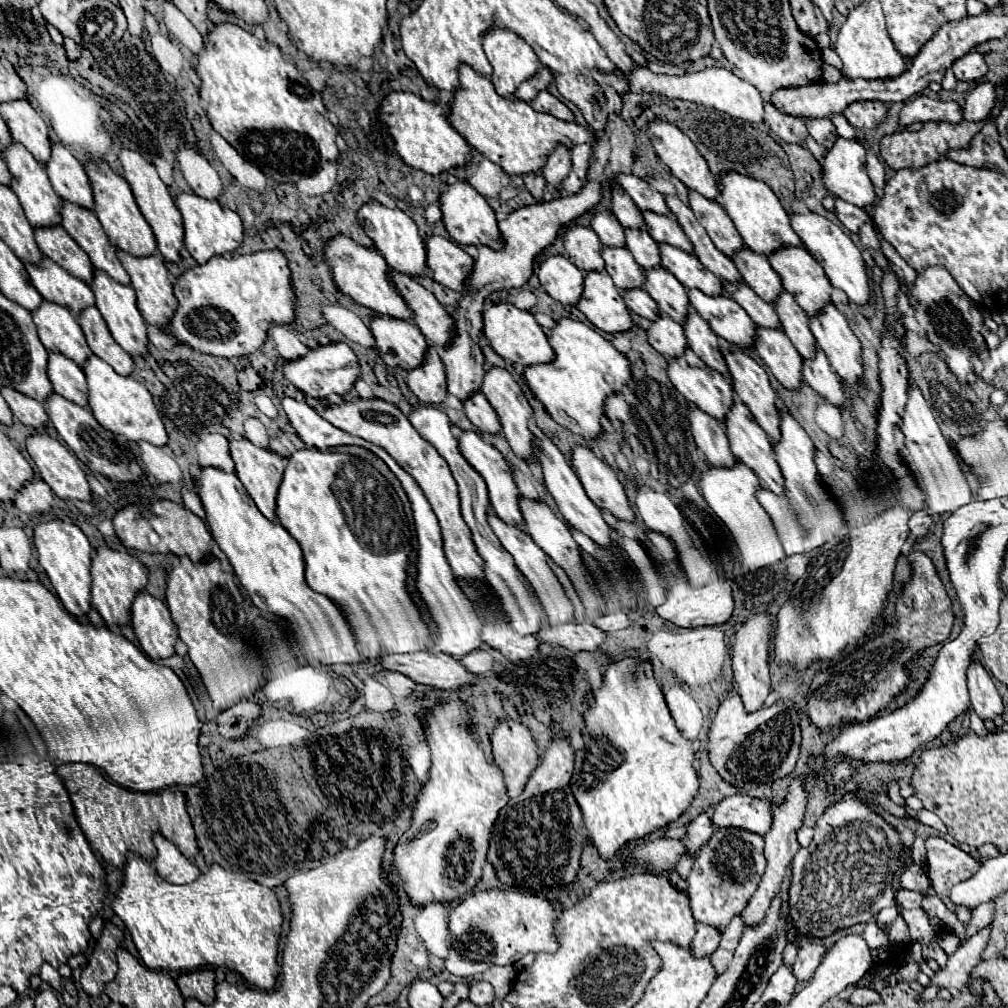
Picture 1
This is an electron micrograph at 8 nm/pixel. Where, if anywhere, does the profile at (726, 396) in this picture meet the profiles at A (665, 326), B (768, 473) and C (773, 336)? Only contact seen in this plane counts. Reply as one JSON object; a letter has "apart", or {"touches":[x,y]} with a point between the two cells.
{"A":{"touches":[678,355]},"B":{"touches":[727,412]},"C":"apart"}

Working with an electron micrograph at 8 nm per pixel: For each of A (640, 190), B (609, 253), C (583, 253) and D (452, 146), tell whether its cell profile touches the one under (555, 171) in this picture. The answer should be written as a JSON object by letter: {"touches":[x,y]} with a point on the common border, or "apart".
{"A":"apart","B":"apart","C":"apart","D":"apart"}

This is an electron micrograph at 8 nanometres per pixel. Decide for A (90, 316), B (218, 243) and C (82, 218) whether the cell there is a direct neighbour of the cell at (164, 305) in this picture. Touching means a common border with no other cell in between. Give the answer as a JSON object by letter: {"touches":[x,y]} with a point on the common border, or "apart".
{"A":"apart","B":"apart","C":{"touches":[123,267]}}

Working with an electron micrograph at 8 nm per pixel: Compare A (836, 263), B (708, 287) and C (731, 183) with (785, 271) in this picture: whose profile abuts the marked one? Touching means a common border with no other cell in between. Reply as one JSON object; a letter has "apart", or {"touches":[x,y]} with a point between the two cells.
{"A":{"touches":[819,264]},"B":"apart","C":{"touches":[783,246]}}

